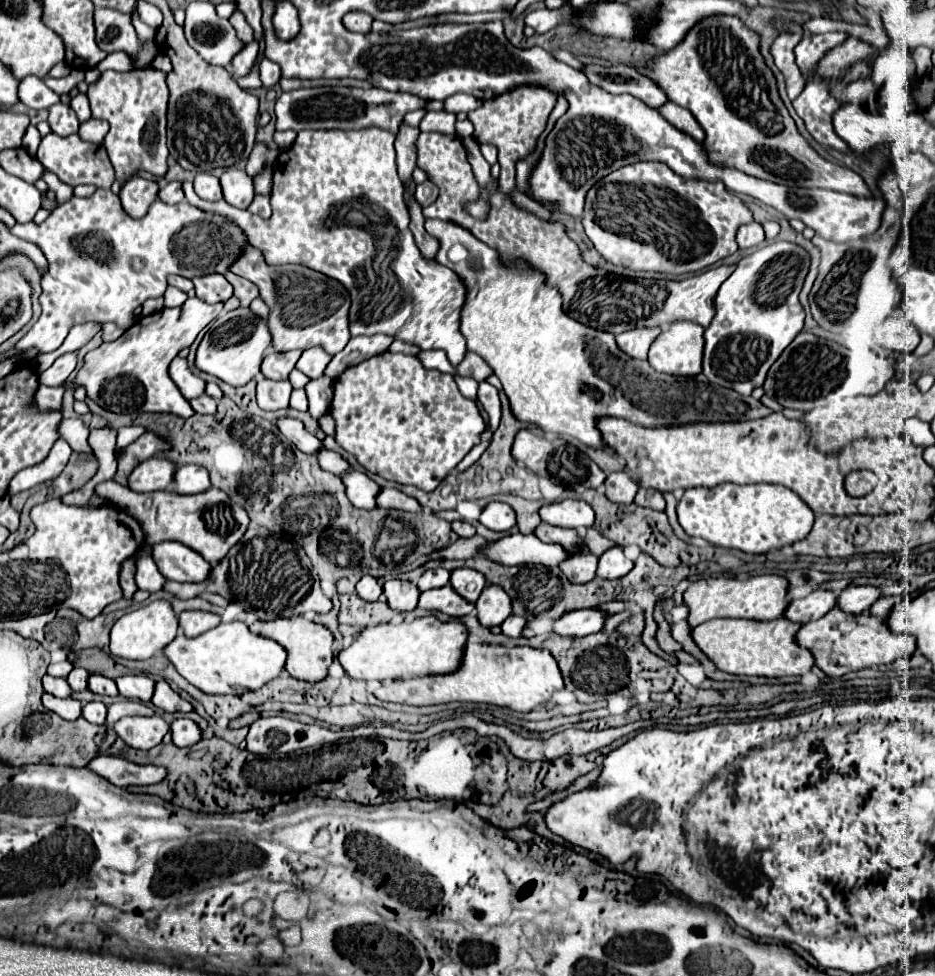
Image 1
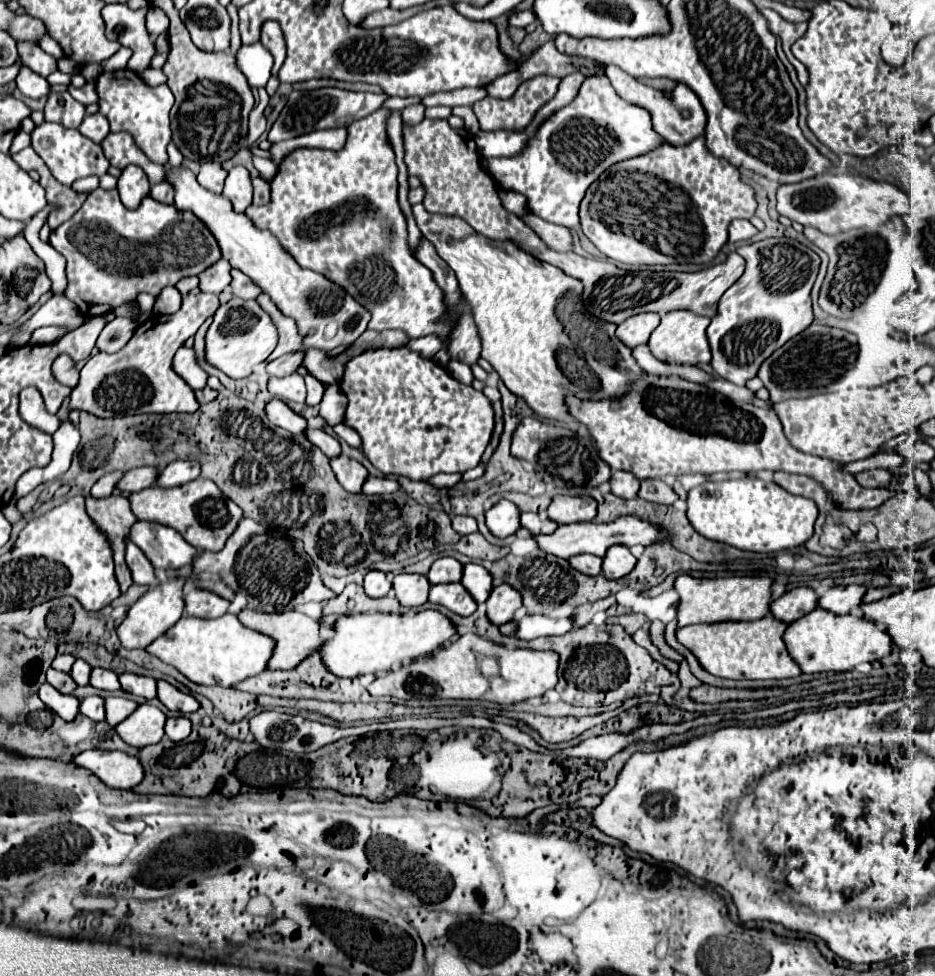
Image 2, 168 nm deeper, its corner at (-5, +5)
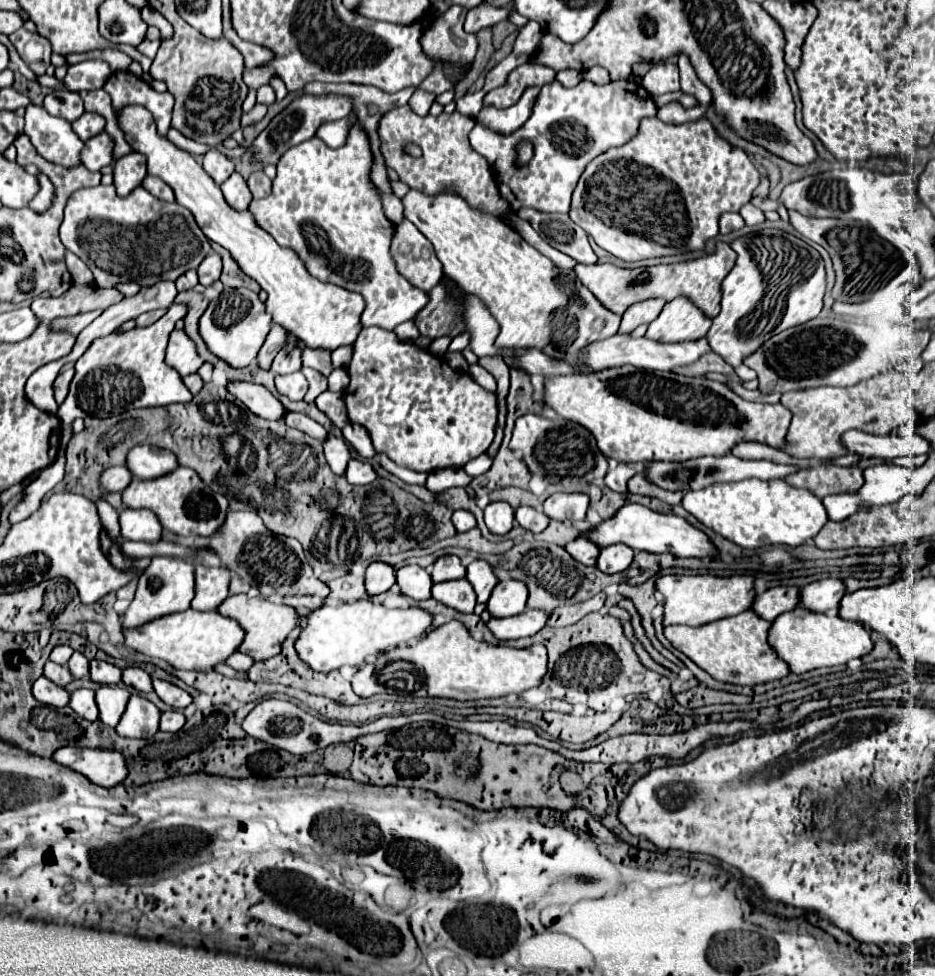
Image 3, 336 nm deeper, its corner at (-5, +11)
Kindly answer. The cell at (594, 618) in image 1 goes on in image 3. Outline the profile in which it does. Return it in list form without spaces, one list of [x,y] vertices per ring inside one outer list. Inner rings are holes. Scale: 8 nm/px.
[[[526,611],[518,617],[506,617],[506,619],[496,619],[490,617],[486,627],[492,631],[492,635],[500,641],[508,641],[508,639],[520,639],[520,637],[530,637],[536,631],[540,631],[546,623],[548,615],[544,615],[542,611]]]

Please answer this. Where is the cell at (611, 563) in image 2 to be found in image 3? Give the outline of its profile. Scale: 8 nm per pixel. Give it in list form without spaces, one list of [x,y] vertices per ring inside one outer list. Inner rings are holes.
[[[608,545],[608,547],[600,549],[596,567],[602,573],[614,575],[614,573],[622,573],[624,569],[628,569],[632,559],[634,559],[634,551],[630,547],[626,547],[626,545]]]

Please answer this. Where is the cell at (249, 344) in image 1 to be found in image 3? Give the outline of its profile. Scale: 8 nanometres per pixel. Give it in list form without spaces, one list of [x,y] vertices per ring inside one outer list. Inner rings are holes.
[[[244,287],[224,289],[218,299],[210,301],[210,305],[206,307],[198,325],[200,325],[200,335],[202,335],[204,343],[208,345],[208,349],[232,367],[250,365],[256,359],[258,349],[262,347],[262,343],[272,327],[270,317],[266,315],[266,305],[258,299],[256,293],[252,293]]]

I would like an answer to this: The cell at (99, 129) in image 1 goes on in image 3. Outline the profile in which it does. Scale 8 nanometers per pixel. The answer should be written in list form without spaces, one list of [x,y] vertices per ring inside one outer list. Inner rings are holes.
[[[84,113],[80,119],[76,119],[72,123],[72,129],[82,141],[88,141],[90,137],[98,135],[104,129],[104,125],[106,125],[106,121],[104,121],[102,115],[98,115],[98,113]]]

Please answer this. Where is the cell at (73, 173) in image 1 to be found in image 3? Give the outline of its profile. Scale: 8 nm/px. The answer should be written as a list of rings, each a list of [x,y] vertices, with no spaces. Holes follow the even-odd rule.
[[[28,105],[24,119],[24,133],[44,159],[64,167],[74,167],[80,163],[78,155],[84,143],[78,139],[78,135],[74,135],[68,121],[52,117],[44,107],[38,105]]]

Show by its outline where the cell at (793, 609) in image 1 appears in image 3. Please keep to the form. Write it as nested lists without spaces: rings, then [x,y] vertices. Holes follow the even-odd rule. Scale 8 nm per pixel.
[[[772,587],[754,597],[752,611],[766,621],[774,621],[778,615],[794,609],[798,601],[798,587]]]

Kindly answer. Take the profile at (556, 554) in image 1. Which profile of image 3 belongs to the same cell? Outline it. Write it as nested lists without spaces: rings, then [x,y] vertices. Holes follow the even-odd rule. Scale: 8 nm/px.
[[[624,505],[614,519],[604,521],[596,529],[584,533],[588,539],[594,539],[600,547],[614,545],[614,543],[624,543],[632,547],[634,551],[648,551],[648,553],[672,553],[674,557],[696,557],[696,559],[712,559],[718,557],[716,545],[708,539],[708,535],[696,527],[692,527],[686,519],[678,515],[664,515],[664,513],[654,513],[648,507],[642,505]]]

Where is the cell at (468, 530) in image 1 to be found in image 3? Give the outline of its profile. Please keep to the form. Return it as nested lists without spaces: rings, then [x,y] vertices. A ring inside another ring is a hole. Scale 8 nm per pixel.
[[[462,509],[460,511],[454,511],[452,523],[454,523],[454,527],[456,527],[458,533],[464,533],[464,531],[470,531],[470,529],[476,527],[474,515],[470,511],[462,511]]]

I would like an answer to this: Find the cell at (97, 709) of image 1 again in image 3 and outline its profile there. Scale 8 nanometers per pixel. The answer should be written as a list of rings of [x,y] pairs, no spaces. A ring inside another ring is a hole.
[[[76,689],[70,695],[70,707],[86,721],[96,721],[98,719],[98,707],[96,707],[92,689]]]

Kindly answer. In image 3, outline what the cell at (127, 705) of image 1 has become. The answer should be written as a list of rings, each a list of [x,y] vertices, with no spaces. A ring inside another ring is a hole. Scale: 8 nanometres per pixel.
[[[102,685],[100,689],[96,689],[96,705],[100,711],[98,719],[108,727],[116,727],[126,709],[128,697],[130,693],[116,685]]]

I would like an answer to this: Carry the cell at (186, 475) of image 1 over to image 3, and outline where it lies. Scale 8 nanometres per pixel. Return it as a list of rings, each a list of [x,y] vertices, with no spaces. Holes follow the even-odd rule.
[[[138,445],[132,447],[126,455],[126,467],[136,479],[156,479],[176,467],[174,455],[170,451],[162,451],[154,445]]]

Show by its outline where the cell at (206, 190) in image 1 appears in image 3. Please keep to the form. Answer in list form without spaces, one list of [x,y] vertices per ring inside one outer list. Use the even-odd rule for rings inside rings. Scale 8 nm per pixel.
[[[208,151],[204,155],[204,171],[220,185],[234,173],[234,163],[220,151]]]

